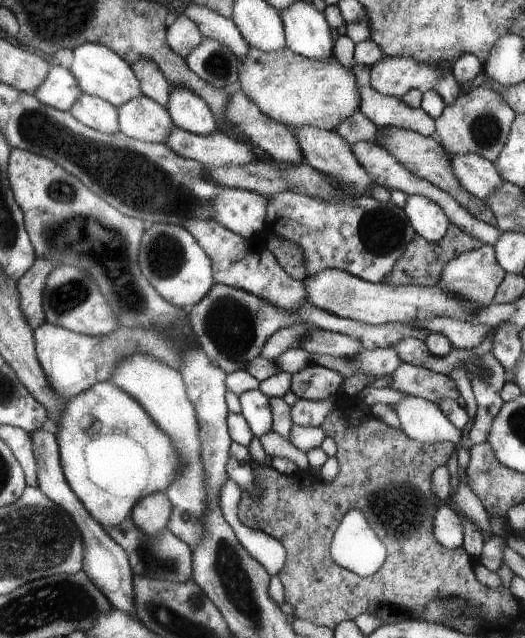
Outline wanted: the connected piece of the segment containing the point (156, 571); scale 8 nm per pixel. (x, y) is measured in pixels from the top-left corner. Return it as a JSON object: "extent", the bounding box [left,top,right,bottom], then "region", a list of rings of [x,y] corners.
{"extent":[106,516,194,583],"region":[[[128,516],[120,525],[108,529],[106,533],[110,535],[120,547],[128,554],[130,567],[135,575],[140,577],[152,577],[152,579],[160,579],[160,581],[170,581],[172,583],[182,583],[190,580],[194,576],[194,551],[191,546],[184,542],[181,538],[176,537],[168,528],[164,529],[164,533],[156,535],[148,535],[132,521],[132,516]]]}

